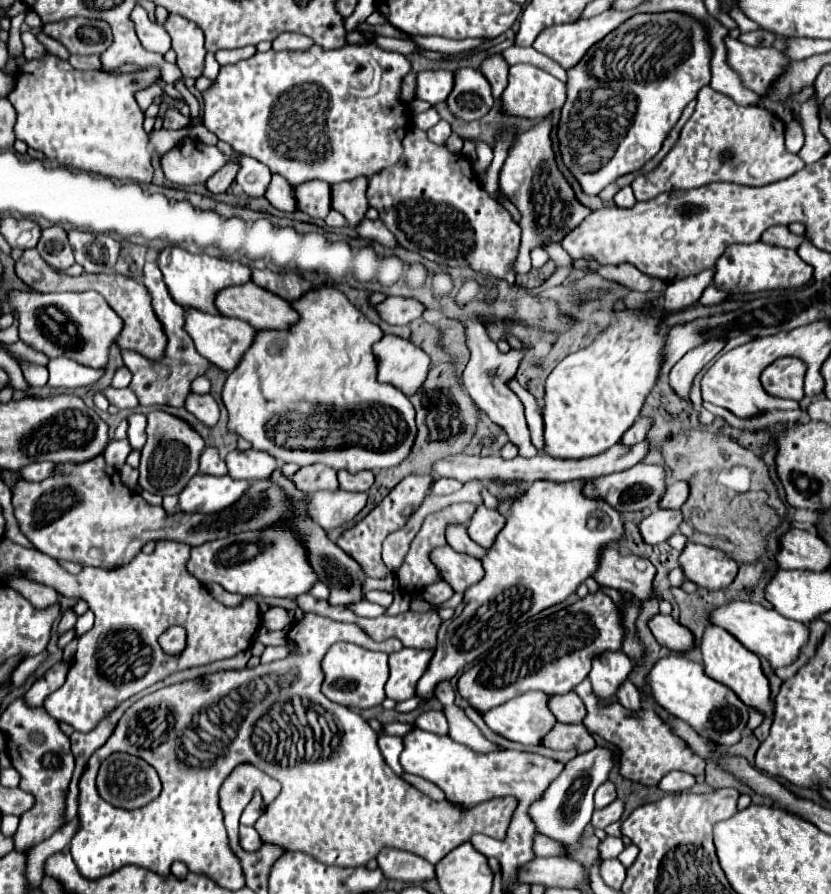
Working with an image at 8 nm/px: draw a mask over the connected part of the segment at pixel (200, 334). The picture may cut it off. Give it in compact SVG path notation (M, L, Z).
M188 308L188 316L186 316L186 332L194 338L196 350L210 360L214 366L218 366L224 372L234 370L234 366L240 364L242 356L246 354L246 350L254 344L256 340L256 330L238 320L238 318L226 318L226 316L214 316L214 314L206 314L194 308Z

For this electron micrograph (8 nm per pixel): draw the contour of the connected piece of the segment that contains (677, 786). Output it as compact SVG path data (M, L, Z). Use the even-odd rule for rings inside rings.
M668 772L662 780L660 780L660 788L666 792L682 792L688 790L696 784L696 778L686 772Z

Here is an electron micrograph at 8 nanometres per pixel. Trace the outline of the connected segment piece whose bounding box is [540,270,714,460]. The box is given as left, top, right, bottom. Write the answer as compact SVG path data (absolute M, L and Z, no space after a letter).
M706 270L702 274L694 274L690 278L682 278L682 282L672 282L660 300L654 302L654 310L644 312L618 312L616 320L600 332L600 336L584 350L578 350L570 356L566 356L548 376L546 380L546 394L544 394L544 450L542 454L548 454L552 458L590 458L606 452L610 446L614 446L622 434L634 424L634 420L640 416L640 410L644 406L644 400L648 392L654 388L658 380L658 370L662 362L662 336L658 336L656 326L664 312L670 310L682 310L698 302L704 288L712 284L714 270Z

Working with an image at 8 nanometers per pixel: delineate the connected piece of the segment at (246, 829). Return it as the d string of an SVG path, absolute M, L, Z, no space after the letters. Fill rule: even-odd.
M240 826L240 846L244 846L244 850L250 850L250 852L262 846L262 840L252 826Z

